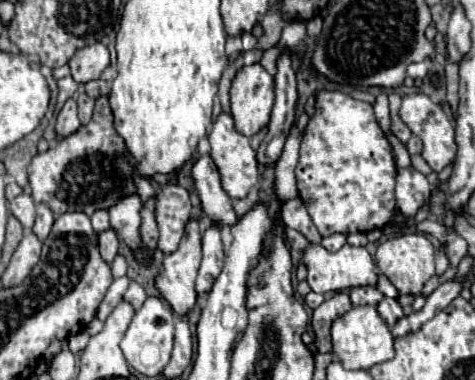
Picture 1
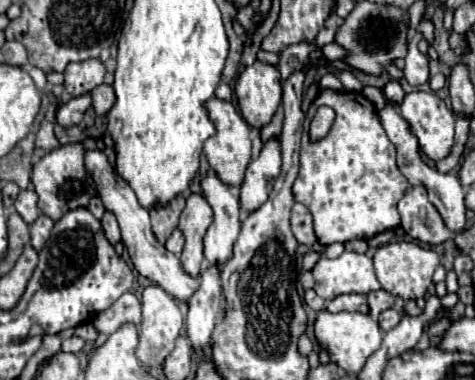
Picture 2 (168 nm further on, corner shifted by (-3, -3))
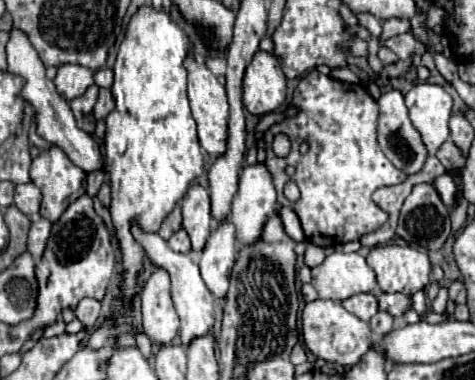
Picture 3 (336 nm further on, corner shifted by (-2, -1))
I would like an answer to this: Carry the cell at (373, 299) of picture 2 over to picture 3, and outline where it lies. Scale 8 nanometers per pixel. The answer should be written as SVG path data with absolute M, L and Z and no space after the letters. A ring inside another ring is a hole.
M381 293L379 295L379 307L387 313L391 313L393 317L401 317L403 313L407 313L411 309L411 297L403 295L403 293Z

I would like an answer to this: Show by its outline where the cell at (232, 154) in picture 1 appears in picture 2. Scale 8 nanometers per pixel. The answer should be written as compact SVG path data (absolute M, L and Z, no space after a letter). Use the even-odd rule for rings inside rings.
M212 99L208 101L208 115L212 117L212 123L216 127L214 137L210 137L204 143L204 153L210 163L210 167L216 171L216 175L226 183L226 185L242 185L244 181L244 171L250 163L250 153L252 153L252 141L250 141L250 127L242 119L242 115L234 109L232 103Z

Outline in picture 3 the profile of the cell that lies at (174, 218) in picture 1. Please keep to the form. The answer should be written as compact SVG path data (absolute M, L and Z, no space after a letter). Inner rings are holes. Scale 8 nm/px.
M179 229L175 235L171 235L171 239L167 241L167 245L169 245L173 251L179 251L179 253L189 253L189 251L191 251L189 235L187 235L185 229Z

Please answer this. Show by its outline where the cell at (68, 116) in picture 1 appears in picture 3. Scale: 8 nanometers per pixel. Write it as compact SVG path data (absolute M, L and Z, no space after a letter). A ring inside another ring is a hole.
M91 85L91 87L81 95L81 97L77 97L77 99L69 101L69 107L73 109L73 115L79 119L79 117L83 117L83 115L91 113L91 111L93 111L93 107L95 107L97 95L99 95L99 87L97 87L97 85Z

